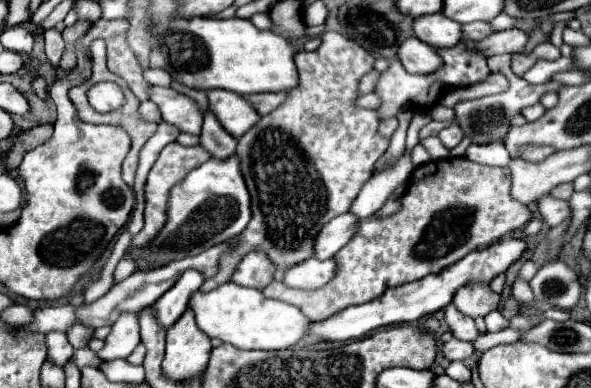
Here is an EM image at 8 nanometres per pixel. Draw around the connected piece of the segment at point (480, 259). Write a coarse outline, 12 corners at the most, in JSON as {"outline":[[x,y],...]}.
{"outline":[[499,239],[447,271],[313,323],[325,341],[417,321],[469,283],[489,285],[527,241]]}

